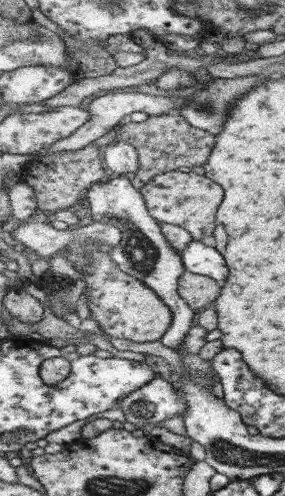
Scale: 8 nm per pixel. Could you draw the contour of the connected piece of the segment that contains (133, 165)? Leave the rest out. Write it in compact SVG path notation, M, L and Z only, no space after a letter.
M115 141L103 148L103 159L108 172L136 178L141 175L139 150L127 141Z

